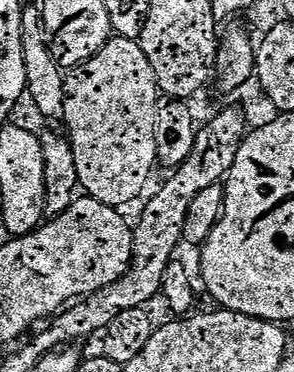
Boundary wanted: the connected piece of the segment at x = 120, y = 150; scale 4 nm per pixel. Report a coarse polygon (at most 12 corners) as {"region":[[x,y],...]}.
{"region":[[111,37],[66,78],[79,187],[123,208],[158,163],[156,72]]}

